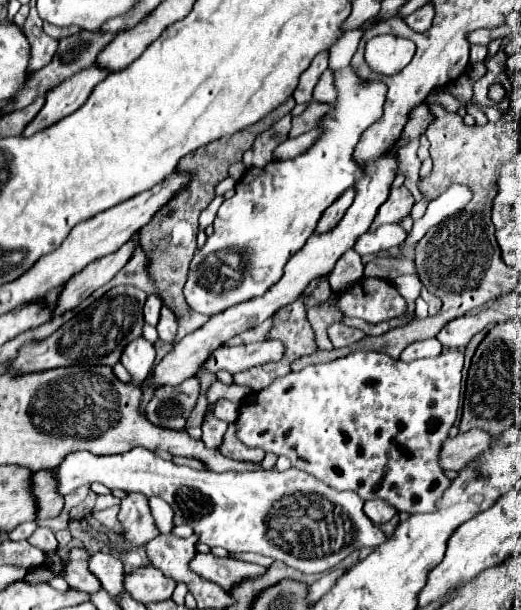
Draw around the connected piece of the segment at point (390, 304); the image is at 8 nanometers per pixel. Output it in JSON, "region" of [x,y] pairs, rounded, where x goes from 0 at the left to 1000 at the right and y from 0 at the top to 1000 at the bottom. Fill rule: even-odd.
{"region":[[[706,454],[664,474],[649,487],[649,503],[664,520],[691,520],[699,526],[745,526],[768,516],[779,497],[756,477],[749,461]]]}

